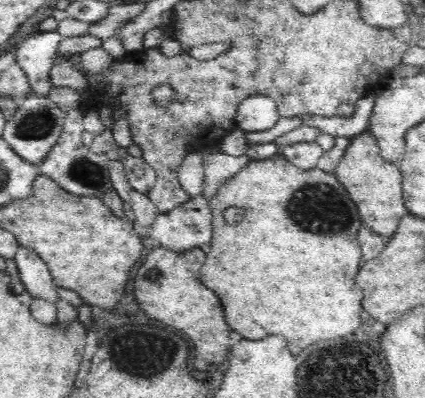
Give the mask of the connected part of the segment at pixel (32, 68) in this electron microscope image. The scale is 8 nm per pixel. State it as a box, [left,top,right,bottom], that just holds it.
[16,30,61,96]

